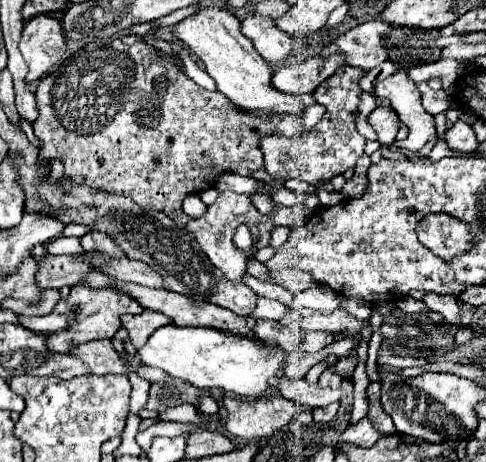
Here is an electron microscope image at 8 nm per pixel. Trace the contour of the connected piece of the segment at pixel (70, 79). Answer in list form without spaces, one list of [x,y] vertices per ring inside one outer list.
[[[139,36],[95,40],[87,44],[45,76],[39,82],[35,96],[39,118],[35,120],[33,130],[41,142],[39,162],[49,164],[57,158],[65,166],[67,186],[89,186],[107,194],[127,196],[139,206],[163,212],[179,226],[185,226],[191,220],[181,210],[181,202],[187,194],[213,188],[217,176],[223,172],[249,176],[251,170],[263,168],[263,154],[259,150],[261,136],[273,132],[283,136],[303,134],[323,116],[323,106],[313,104],[301,118],[291,114],[255,118],[229,102],[221,92],[209,92],[197,86],[177,68],[173,58],[159,54],[157,48],[151,48]]]

